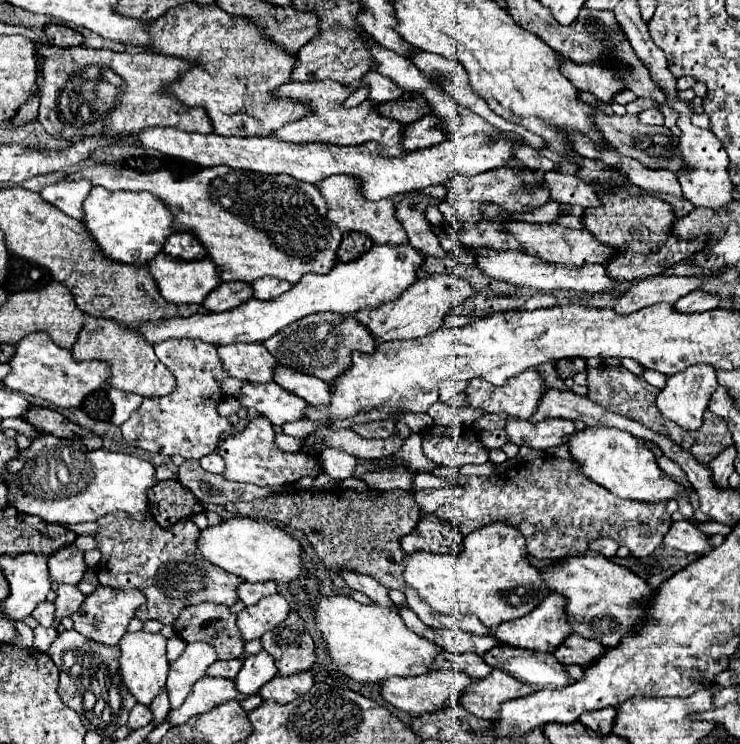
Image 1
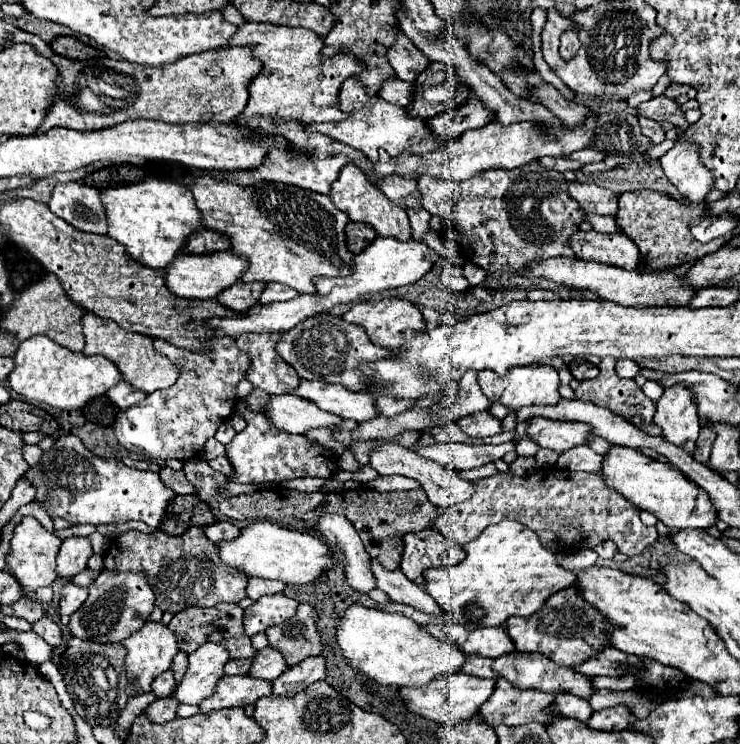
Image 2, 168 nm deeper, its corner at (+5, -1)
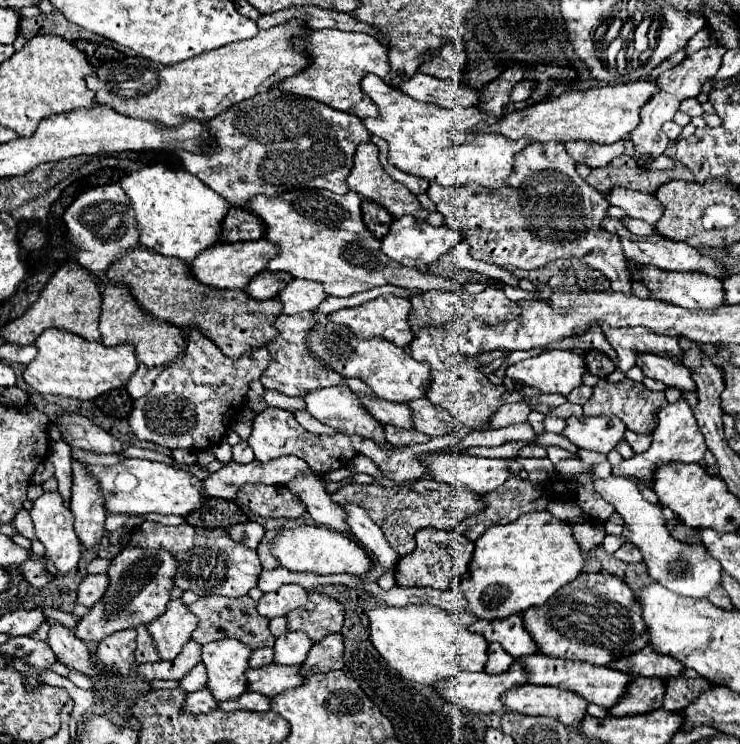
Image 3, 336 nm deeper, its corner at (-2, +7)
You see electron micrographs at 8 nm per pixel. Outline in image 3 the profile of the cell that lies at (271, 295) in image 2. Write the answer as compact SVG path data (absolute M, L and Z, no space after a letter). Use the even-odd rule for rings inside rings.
M292 279L280 293L278 299L282 301L282 313L296 315L302 311L314 311L326 299L324 289L316 281L306 279Z

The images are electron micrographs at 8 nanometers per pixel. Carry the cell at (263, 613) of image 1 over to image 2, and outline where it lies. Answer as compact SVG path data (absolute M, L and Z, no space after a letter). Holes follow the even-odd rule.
M281 593L261 597L251 607L245 609L245 617L243 617L245 633L249 637L253 637L255 633L261 633L271 625L291 619L297 611L297 605L299 605L297 599L291 599Z

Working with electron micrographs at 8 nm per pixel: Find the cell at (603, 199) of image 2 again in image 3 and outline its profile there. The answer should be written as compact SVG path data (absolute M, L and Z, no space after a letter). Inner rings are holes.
M612 187L608 193L604 193L606 201L614 207L620 207L628 217L642 219L650 225L654 225L662 217L662 205L654 195L632 191L626 187Z

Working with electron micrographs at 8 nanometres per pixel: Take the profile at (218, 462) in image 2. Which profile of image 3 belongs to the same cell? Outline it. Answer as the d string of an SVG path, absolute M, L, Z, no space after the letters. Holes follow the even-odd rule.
M236 445L236 447L234 447L234 453L232 453L232 461L234 461L234 463L240 463L240 465L252 463L252 461L254 461L254 459L252 459L252 449L250 449L250 447L240 449L240 445Z

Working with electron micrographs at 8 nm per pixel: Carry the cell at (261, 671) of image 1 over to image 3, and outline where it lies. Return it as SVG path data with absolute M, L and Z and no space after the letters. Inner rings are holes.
M284 633L274 643L274 663L278 665L302 665L308 651L312 647L312 641L300 633Z

